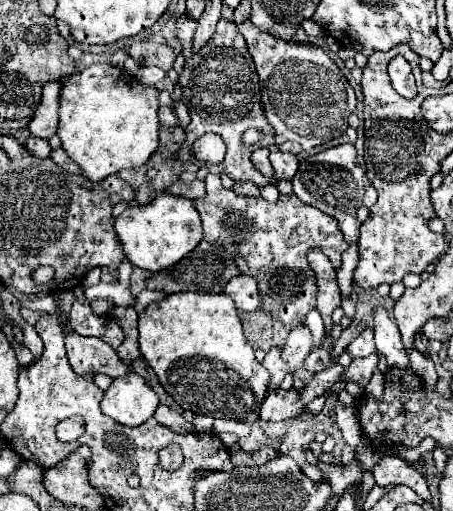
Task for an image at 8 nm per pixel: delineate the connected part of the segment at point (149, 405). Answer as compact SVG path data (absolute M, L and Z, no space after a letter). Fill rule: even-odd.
M138 373L114 379L100 403L102 411L122 425L142 425L154 415L156 405L156 393Z

